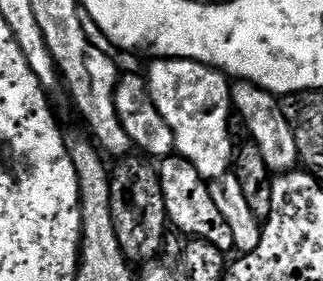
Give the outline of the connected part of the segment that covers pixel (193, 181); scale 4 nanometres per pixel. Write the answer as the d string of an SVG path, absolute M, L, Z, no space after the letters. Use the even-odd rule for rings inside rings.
M177 155L161 158L157 171L160 175L160 187L164 191L164 203L169 224L173 228L175 225L180 232L187 233L185 235L187 238L207 241L220 252L229 254L234 249L232 230L228 227L224 215L220 215L219 209L216 208L209 184L200 175L200 171L196 171L196 167L192 167L192 163L188 163L188 159Z

